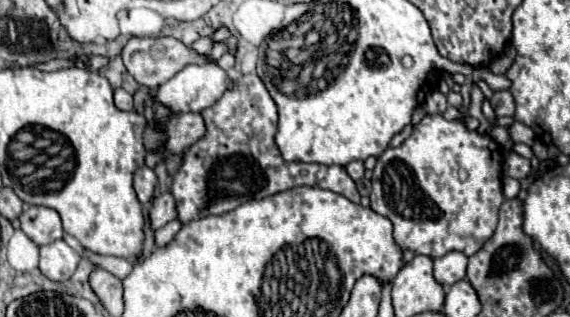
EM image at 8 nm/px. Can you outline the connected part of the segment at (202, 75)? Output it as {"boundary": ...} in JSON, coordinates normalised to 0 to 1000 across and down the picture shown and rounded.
{"boundary":[[[375,199],[326,205],[305,249],[267,281],[263,312],[295,338],[302,356],[347,356],[347,350],[368,338],[375,319],[382,319],[389,287],[396,287],[396,274],[404,274],[404,249],[382,205],[375,205]]]}

